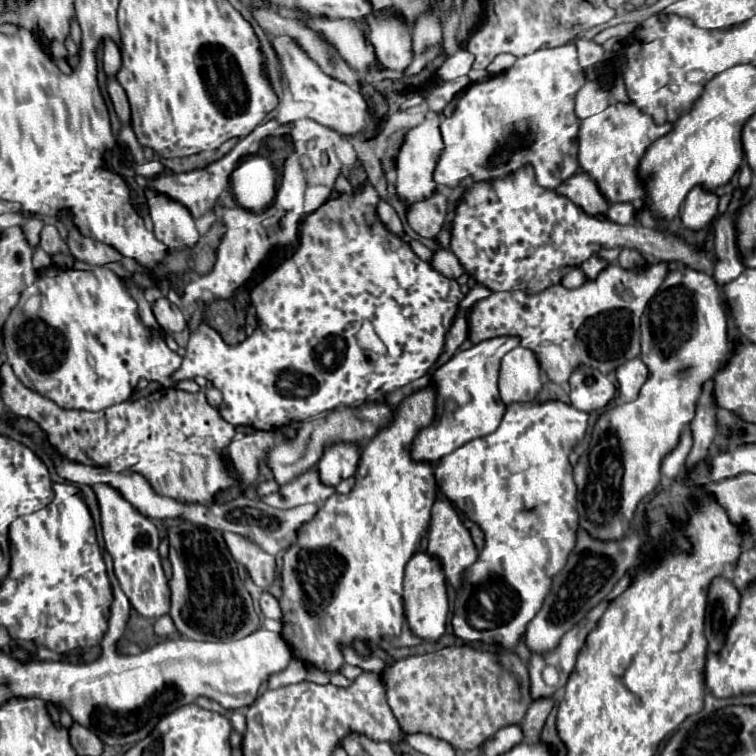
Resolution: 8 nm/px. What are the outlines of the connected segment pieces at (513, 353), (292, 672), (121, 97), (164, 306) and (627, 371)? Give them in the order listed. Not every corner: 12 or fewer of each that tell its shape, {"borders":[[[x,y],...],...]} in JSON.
{"borders":[[[516,346],[500,364],[502,402],[536,400],[542,370]],[[290,662],[286,670],[268,678],[268,688],[302,682],[306,670],[300,662]],[[116,78],[106,90],[122,124],[130,122],[130,104]],[[164,296],[152,304],[166,332],[186,328],[184,314]],[[640,358],[616,370],[620,400],[632,402],[648,378]]]}

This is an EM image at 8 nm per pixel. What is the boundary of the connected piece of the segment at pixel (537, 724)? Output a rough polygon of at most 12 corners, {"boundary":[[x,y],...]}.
{"boundary":[[538,698],[528,708],[522,730],[526,740],[538,740],[554,700]]}

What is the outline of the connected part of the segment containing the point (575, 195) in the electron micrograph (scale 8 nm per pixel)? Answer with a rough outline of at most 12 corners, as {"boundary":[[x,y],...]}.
{"boundary":[[586,172],[564,180],[556,192],[592,216],[608,210]]}

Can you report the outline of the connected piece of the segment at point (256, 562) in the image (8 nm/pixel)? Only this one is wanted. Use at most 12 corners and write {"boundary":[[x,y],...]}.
{"boundary":[[226,532],[234,560],[266,590],[276,578],[276,558],[244,536]]}

